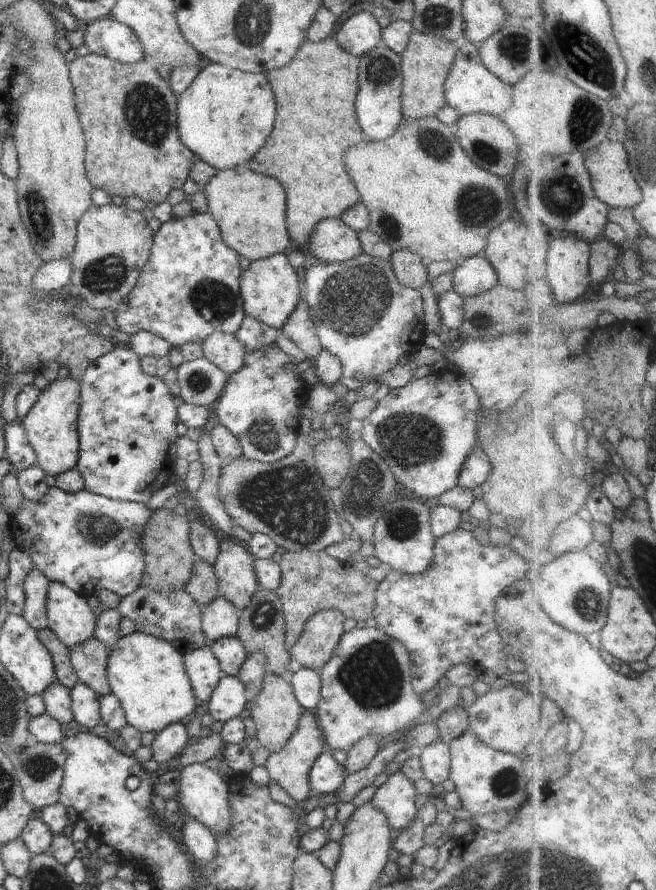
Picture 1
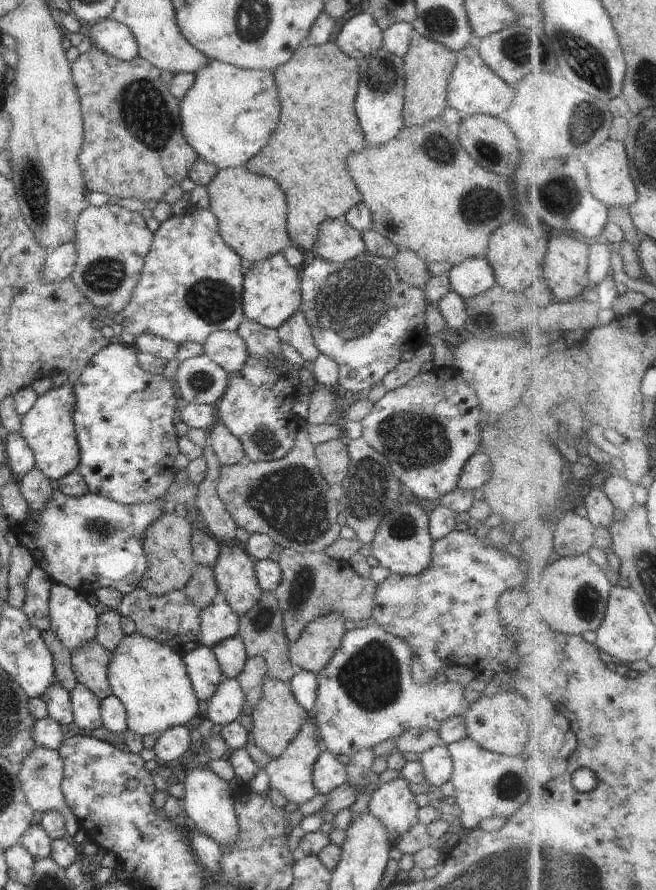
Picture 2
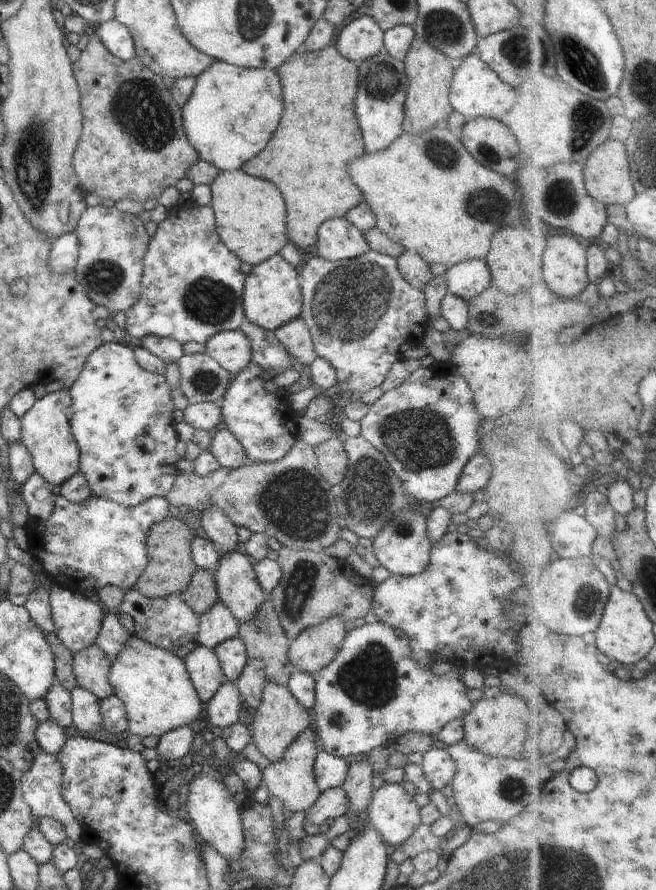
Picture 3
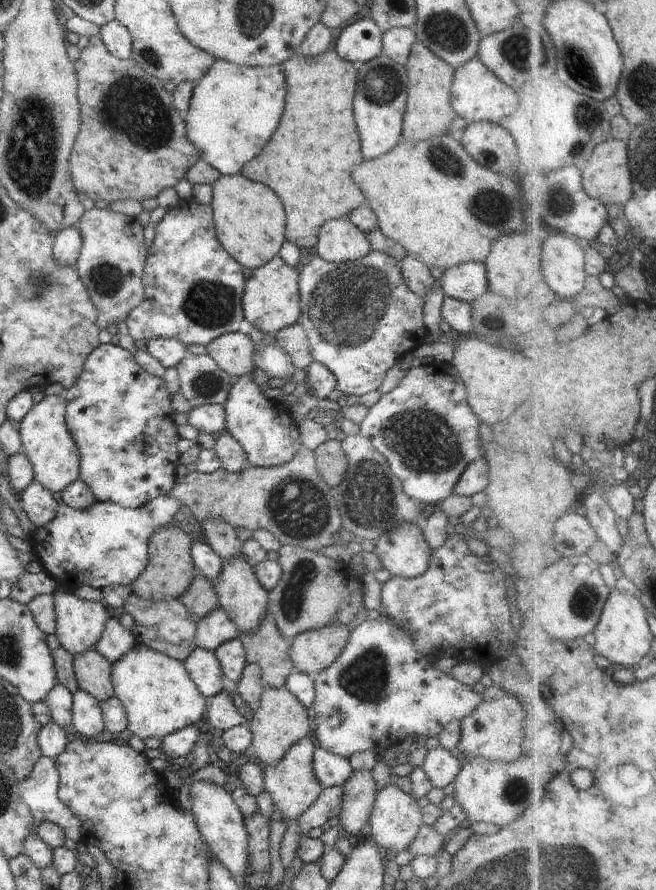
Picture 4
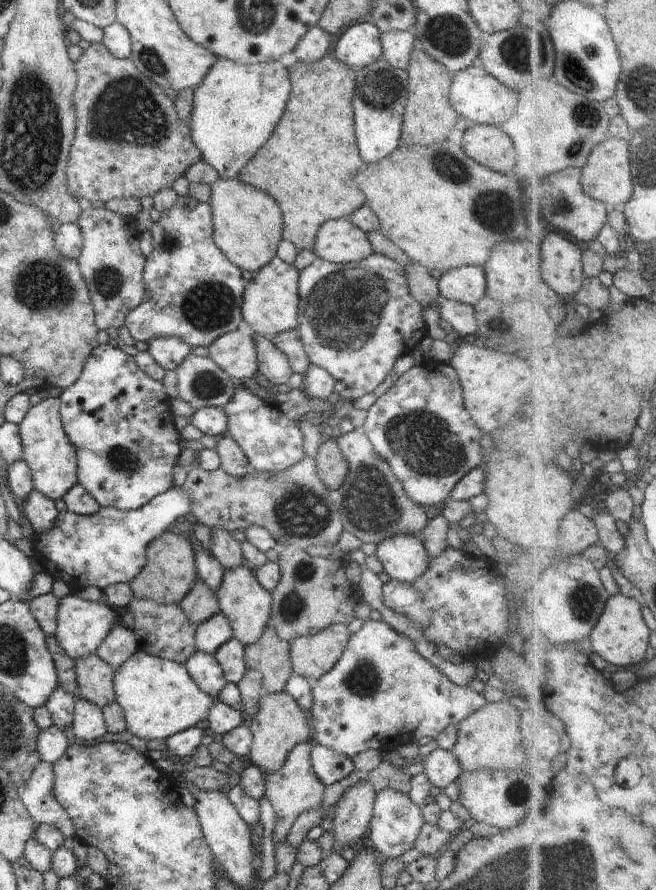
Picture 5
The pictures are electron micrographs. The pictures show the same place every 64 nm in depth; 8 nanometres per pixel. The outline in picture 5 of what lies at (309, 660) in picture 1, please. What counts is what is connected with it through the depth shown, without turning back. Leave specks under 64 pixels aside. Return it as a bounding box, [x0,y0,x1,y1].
[290,624,351,679]

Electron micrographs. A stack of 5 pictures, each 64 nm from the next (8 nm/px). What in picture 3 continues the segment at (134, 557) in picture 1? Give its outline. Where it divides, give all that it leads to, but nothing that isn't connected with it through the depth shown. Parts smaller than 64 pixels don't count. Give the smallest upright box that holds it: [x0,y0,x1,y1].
[24,495,169,595]

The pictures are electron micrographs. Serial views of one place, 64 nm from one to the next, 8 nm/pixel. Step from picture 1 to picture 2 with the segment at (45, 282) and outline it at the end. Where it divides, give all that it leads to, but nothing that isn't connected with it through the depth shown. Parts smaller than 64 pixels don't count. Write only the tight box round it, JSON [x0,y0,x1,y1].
[42,242,76,282]

